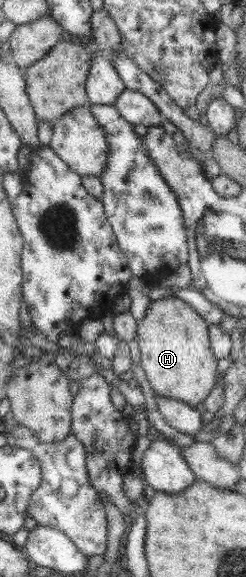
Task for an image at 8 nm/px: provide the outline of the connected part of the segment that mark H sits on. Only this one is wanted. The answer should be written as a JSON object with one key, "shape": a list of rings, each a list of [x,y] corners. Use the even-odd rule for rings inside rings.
{"shape":[[[177,297],[150,301],[145,316],[138,321],[135,340],[140,350],[140,366],[158,396],[196,406],[214,390],[218,358],[211,349],[209,326],[188,303]]]}

